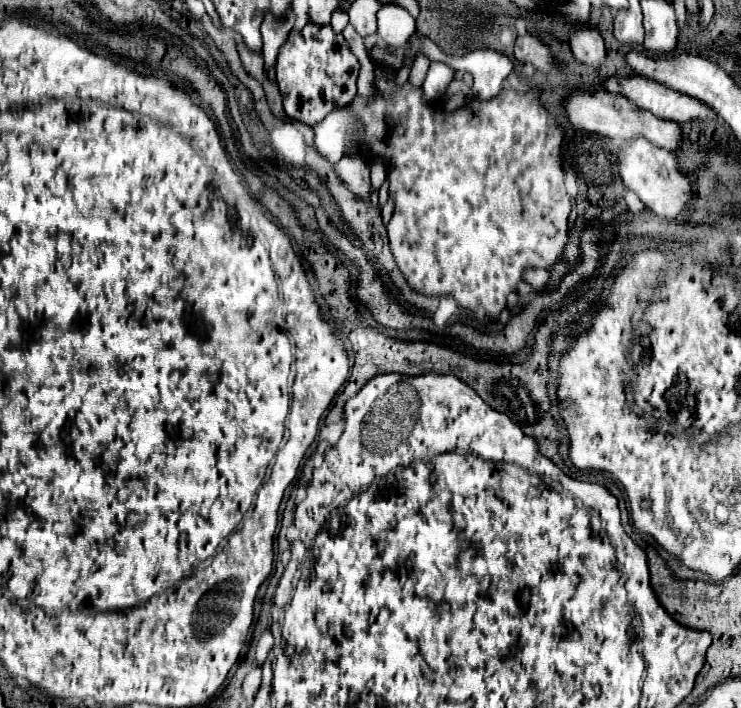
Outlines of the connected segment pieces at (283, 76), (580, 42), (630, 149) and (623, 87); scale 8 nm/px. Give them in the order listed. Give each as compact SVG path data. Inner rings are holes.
M308 23L302 31L290 31L290 41L280 49L278 61L276 61L276 79L278 79L278 87L282 93L286 115L306 125L320 123L330 111L334 111L334 107L344 107L354 99L358 71L360 71L360 63L350 51L346 39L334 33L330 25Z
M580 29L570 35L570 47L574 57L584 65L594 65L600 69L600 65L606 63L606 47L604 39L596 29Z
M636 139L630 145L620 149L618 173L626 185L624 199L633 212L642 212L643 203L646 207L645 210L656 213L662 219L672 221L688 209L688 201L694 197L694 191L692 191L694 179L680 169L676 155L648 143L646 139Z
M620 77L620 93L640 109L652 111L660 119L670 119L676 123L686 123L692 119L716 119L716 113L706 107L706 103L646 77Z

